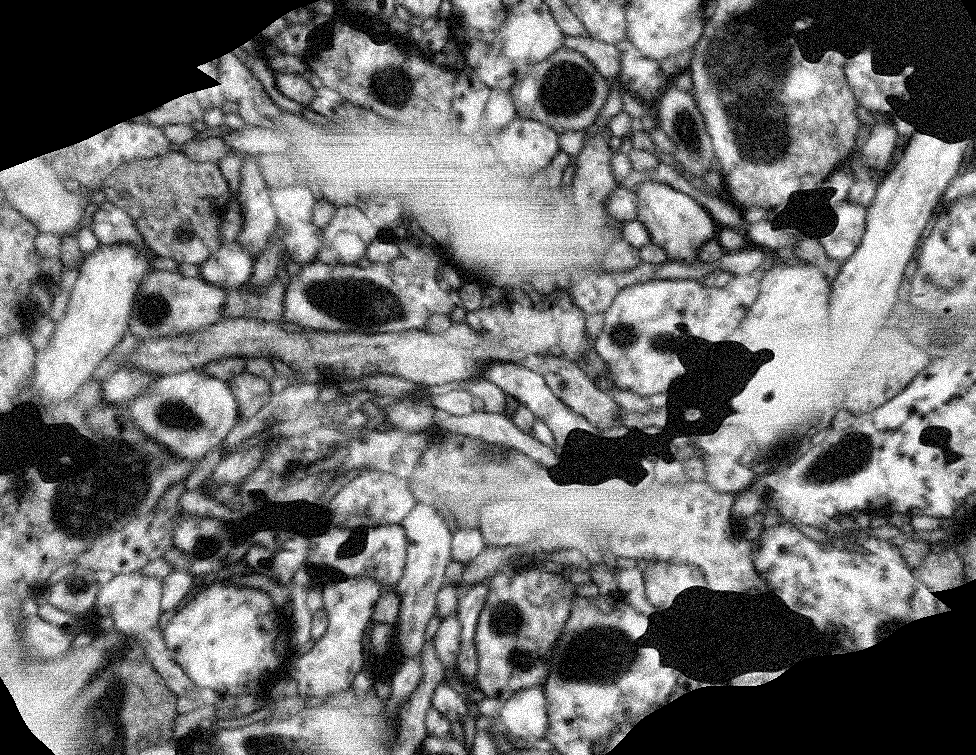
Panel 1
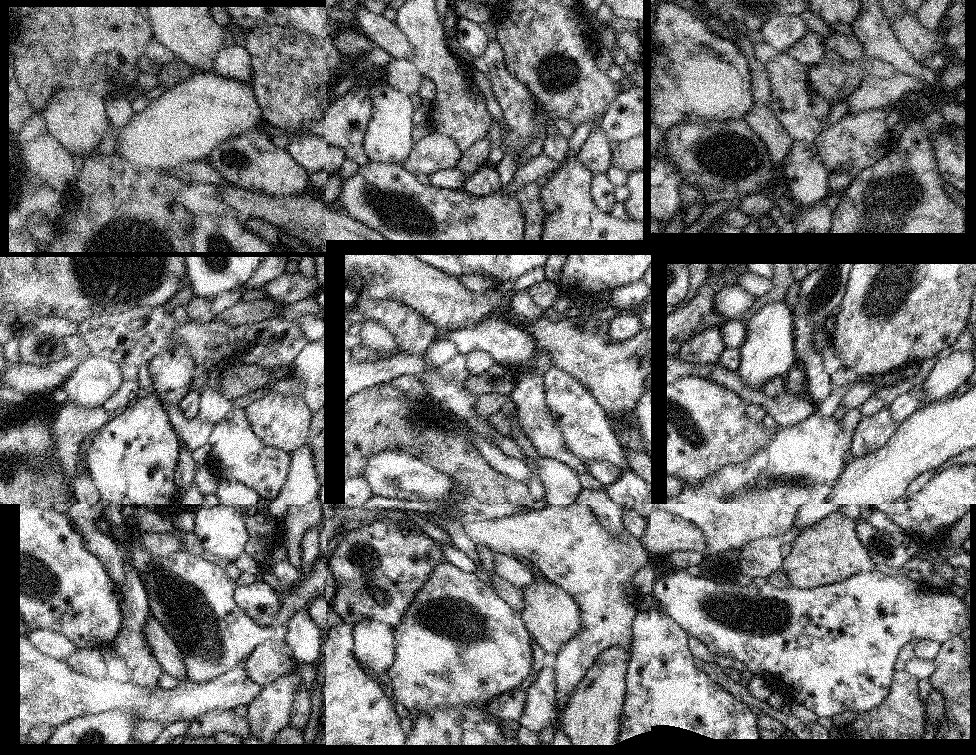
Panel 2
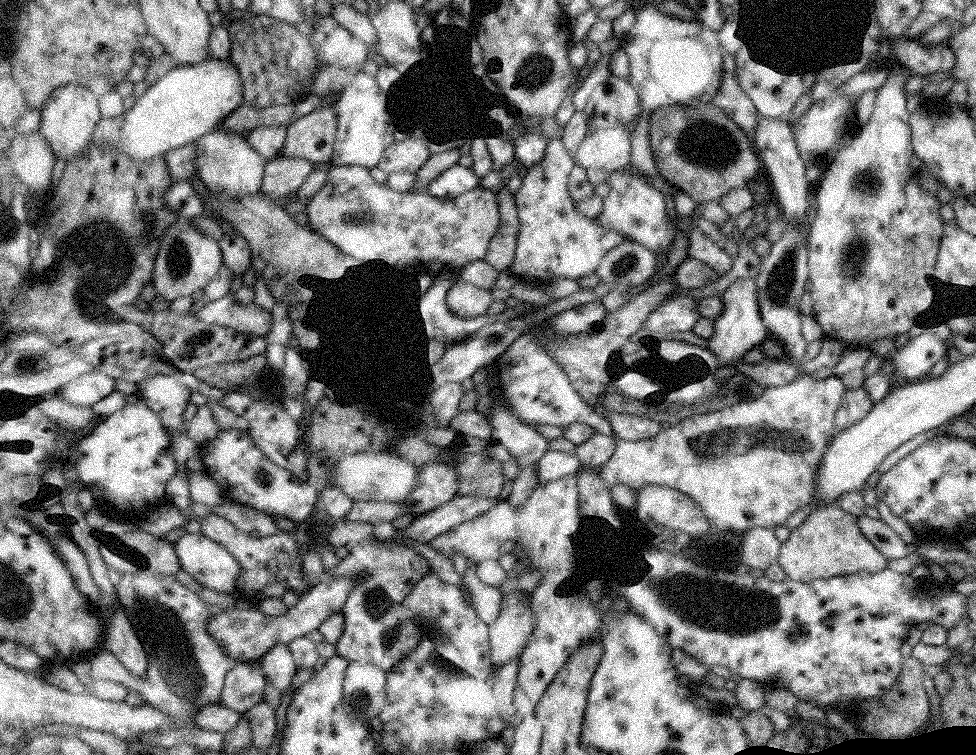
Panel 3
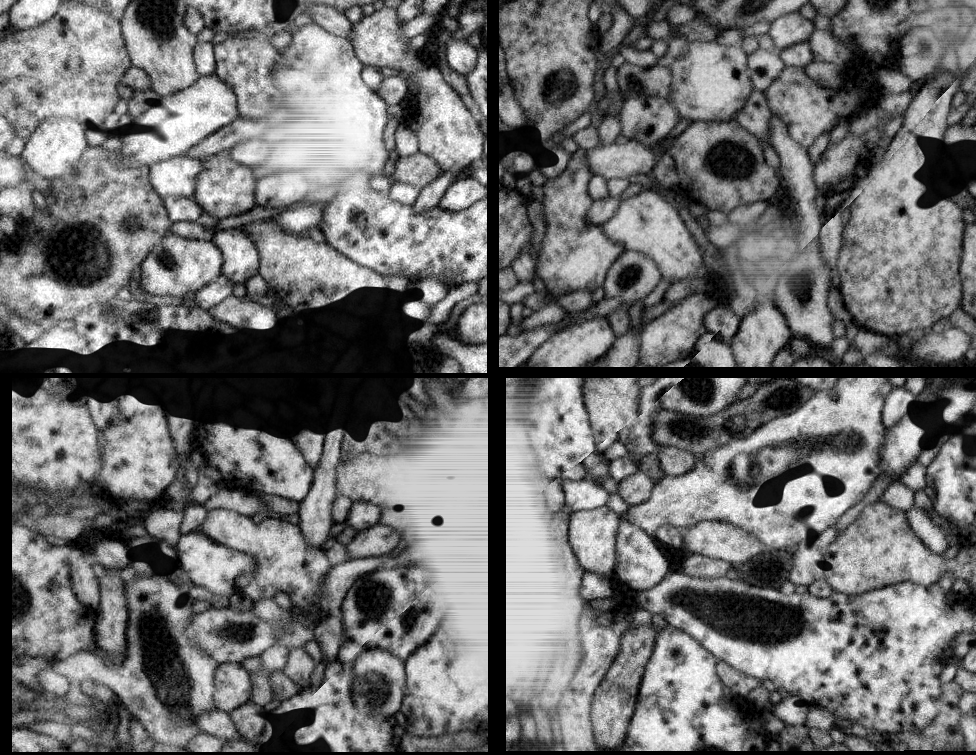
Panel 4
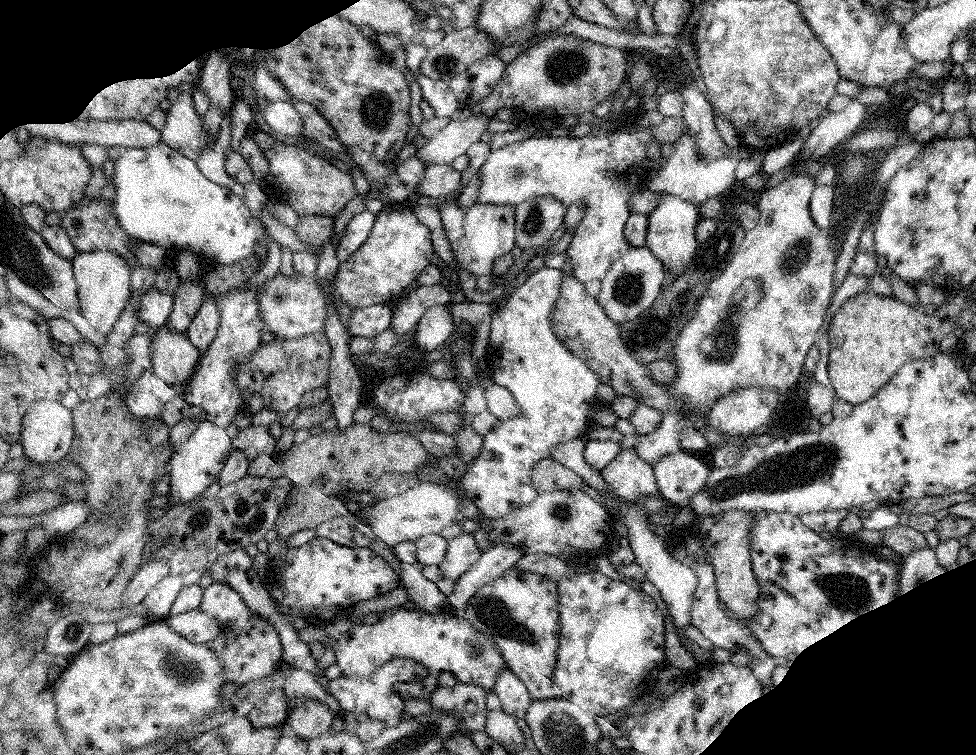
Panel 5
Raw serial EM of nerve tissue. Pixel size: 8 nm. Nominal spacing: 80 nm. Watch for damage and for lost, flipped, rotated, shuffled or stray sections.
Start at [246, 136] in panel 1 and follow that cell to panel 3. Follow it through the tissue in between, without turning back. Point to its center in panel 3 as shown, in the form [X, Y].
[361, 26]

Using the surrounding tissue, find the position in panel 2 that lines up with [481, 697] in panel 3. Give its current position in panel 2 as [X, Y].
[492, 653]

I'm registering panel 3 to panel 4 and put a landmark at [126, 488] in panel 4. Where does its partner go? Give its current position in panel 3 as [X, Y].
[113, 486]

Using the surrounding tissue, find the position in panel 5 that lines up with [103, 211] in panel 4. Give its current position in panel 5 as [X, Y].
[119, 458]

